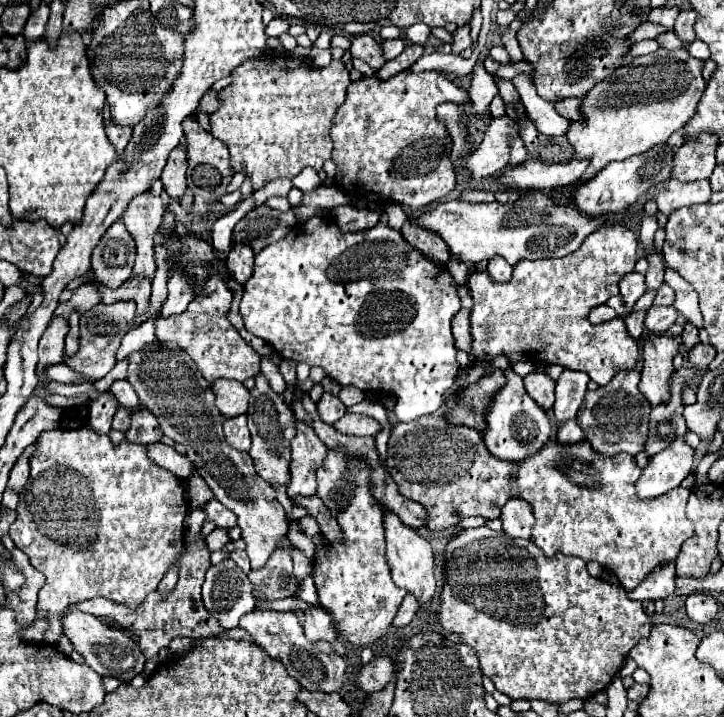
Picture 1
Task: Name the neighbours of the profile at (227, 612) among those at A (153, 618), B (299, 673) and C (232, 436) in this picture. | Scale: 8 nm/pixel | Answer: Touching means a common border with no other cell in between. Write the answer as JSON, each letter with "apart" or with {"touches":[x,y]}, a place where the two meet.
{"A":{"touches":[205,606]},"B":{"touches":[244,614]},"C":"apart"}

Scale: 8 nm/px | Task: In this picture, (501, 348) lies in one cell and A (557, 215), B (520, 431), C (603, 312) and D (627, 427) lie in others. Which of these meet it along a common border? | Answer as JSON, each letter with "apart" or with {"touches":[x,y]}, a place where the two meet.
{"A":{"touches":[566,254]},"B":{"touches":[494,358]},"C":{"touches":[600,322]},"D":{"touches":[615,373]}}

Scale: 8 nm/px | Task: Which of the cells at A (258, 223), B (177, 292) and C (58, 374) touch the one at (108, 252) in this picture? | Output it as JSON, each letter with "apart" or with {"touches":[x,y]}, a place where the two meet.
{"A":"apart","B":"apart","C":"apart"}

